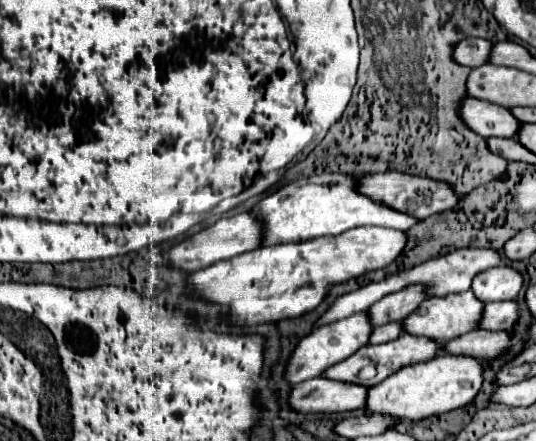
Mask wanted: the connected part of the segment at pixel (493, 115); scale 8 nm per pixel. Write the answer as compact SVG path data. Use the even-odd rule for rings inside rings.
M466 95L458 107L460 119L482 137L516 137L520 121L506 107Z

